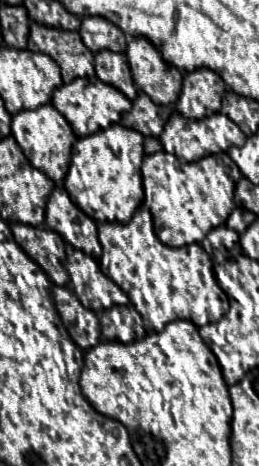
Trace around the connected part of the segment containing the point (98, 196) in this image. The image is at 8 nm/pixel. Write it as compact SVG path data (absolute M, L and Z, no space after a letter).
M115 123L93 135L77 139L73 145L73 159L65 177L65 189L73 203L93 221L129 223L133 213L143 203L141 163L143 163L143 137L135 129L125 129Z

